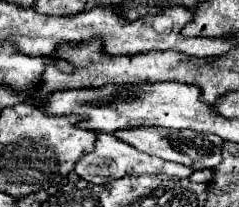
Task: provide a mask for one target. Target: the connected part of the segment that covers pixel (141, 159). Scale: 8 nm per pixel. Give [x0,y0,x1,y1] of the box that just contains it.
[75,132,193,184]

